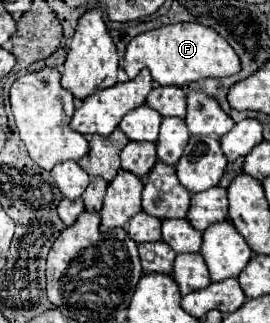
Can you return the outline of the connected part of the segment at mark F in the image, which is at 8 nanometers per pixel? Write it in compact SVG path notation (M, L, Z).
M168 24L134 36L126 46L122 68L128 78L136 78L142 68L148 68L158 84L182 86L210 76L222 78L236 74L240 70L240 60L230 44L226 44L226 40L212 28L206 28L204 24Z

